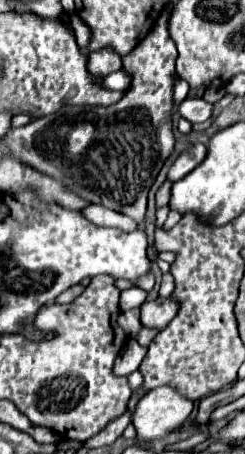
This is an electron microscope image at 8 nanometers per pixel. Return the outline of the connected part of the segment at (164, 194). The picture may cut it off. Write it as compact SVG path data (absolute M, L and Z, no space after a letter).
M166 180L160 188L158 188L158 192L156 192L156 208L162 208L162 206L168 206L168 200L170 200L170 188L172 188L172 184Z

